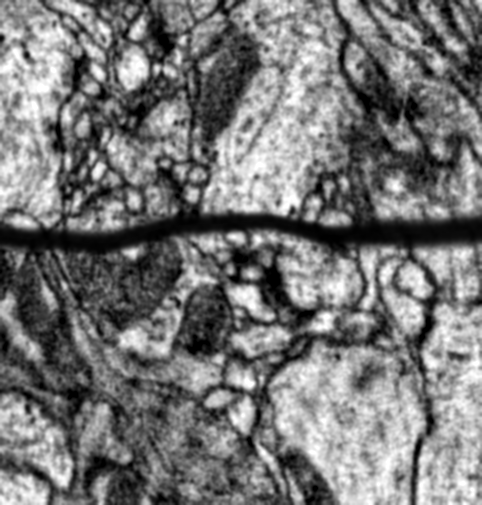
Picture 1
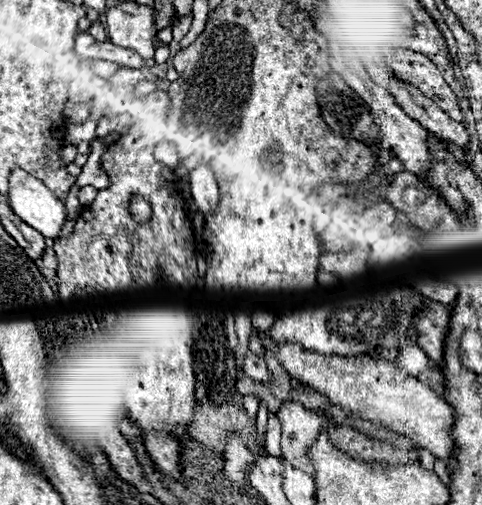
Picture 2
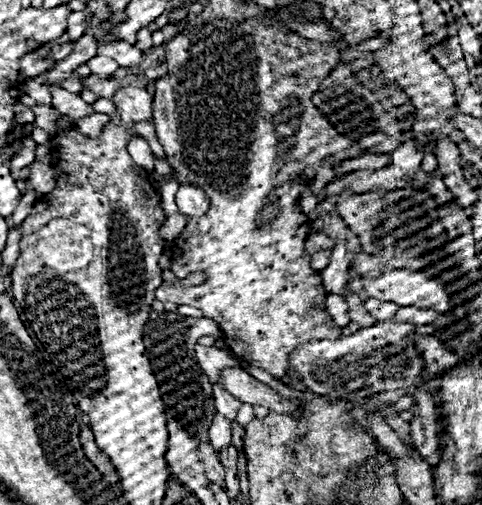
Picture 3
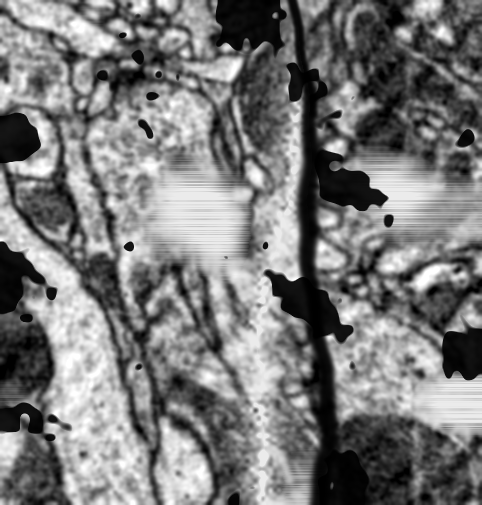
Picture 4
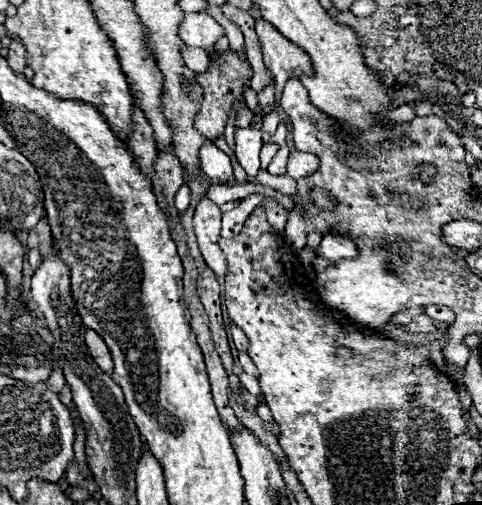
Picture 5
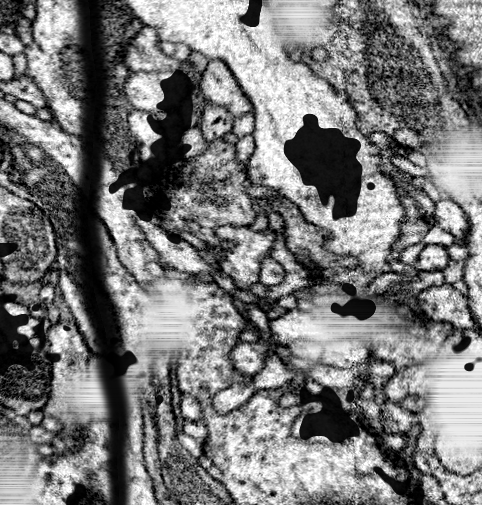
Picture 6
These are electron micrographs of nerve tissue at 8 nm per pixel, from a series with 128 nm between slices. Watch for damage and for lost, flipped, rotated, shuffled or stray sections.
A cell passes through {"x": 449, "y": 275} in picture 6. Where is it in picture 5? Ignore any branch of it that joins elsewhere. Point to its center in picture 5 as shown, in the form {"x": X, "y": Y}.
{"x": 390, "y": 211}

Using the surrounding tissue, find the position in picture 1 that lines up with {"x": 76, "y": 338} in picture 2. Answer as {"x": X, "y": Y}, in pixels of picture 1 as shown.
{"x": 64, "y": 333}

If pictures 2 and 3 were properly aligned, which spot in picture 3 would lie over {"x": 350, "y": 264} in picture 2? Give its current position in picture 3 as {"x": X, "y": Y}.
{"x": 330, "y": 234}

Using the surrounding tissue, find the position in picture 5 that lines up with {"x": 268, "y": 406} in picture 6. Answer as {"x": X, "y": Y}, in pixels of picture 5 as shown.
{"x": 313, "y": 362}

